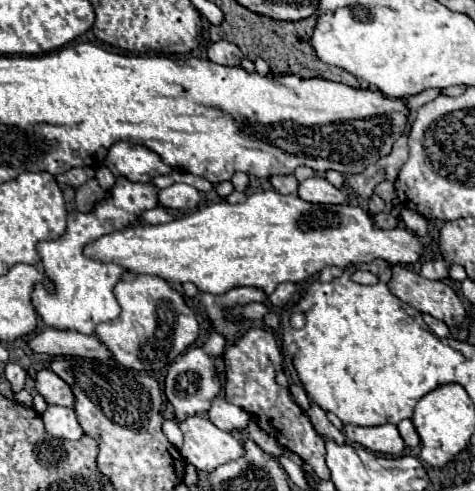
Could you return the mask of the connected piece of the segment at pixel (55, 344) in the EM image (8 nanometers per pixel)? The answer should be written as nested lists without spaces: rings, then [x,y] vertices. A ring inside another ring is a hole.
[[[44,329],[42,333],[36,333],[28,341],[28,347],[34,353],[50,357],[82,357],[96,361],[110,359],[110,353],[106,353],[106,347],[96,339],[96,335],[86,337],[82,333],[70,333],[58,329]]]

